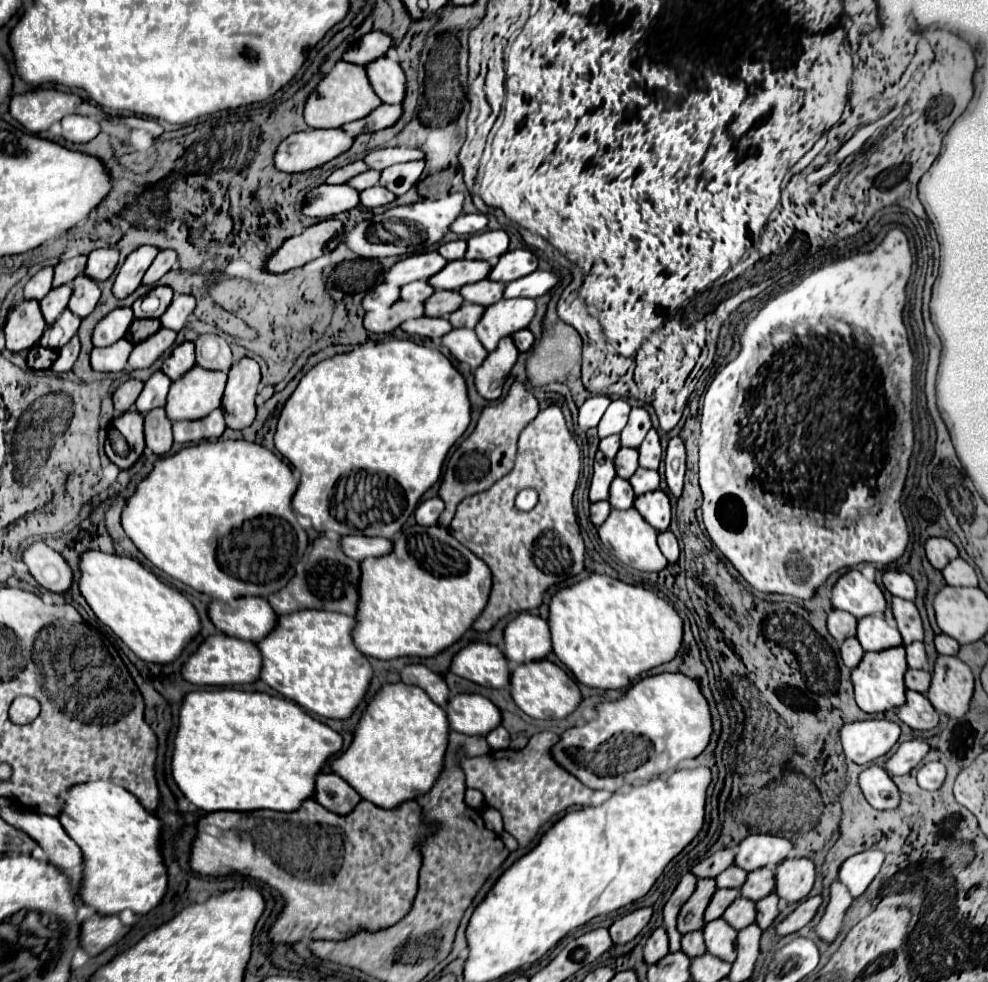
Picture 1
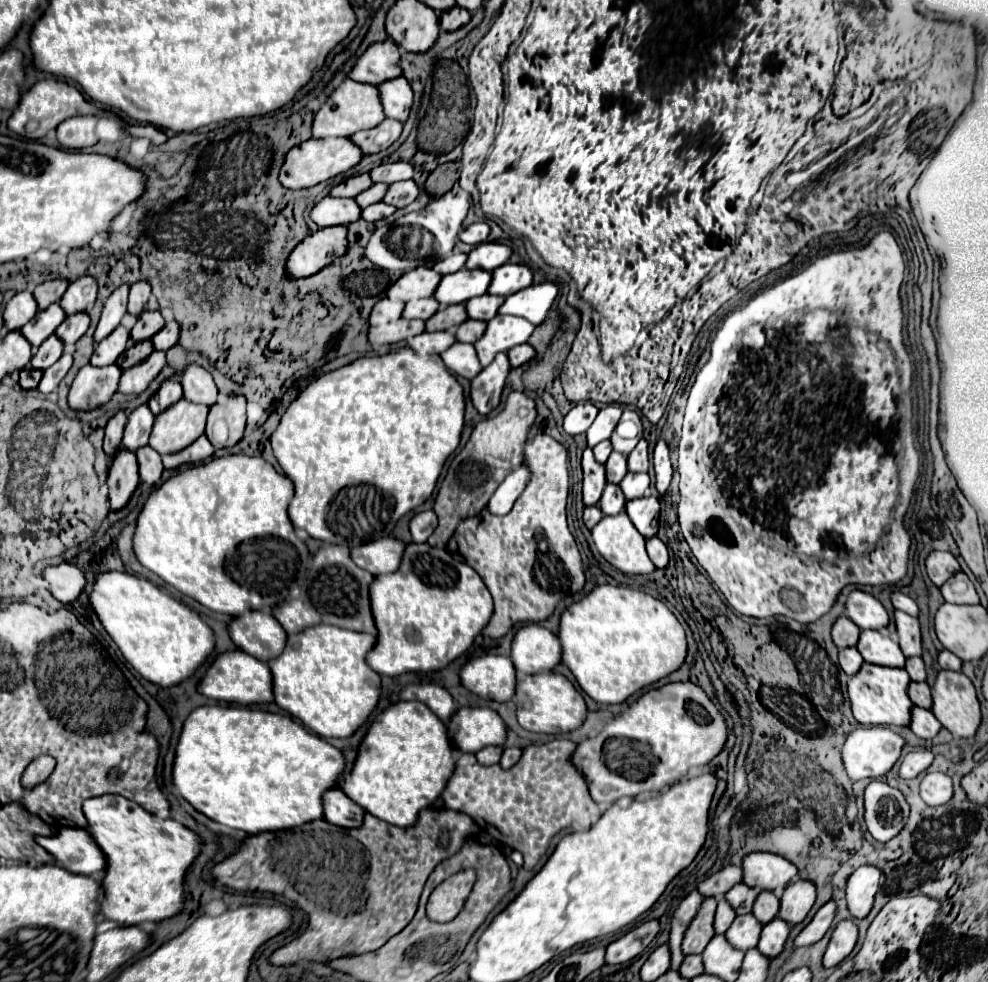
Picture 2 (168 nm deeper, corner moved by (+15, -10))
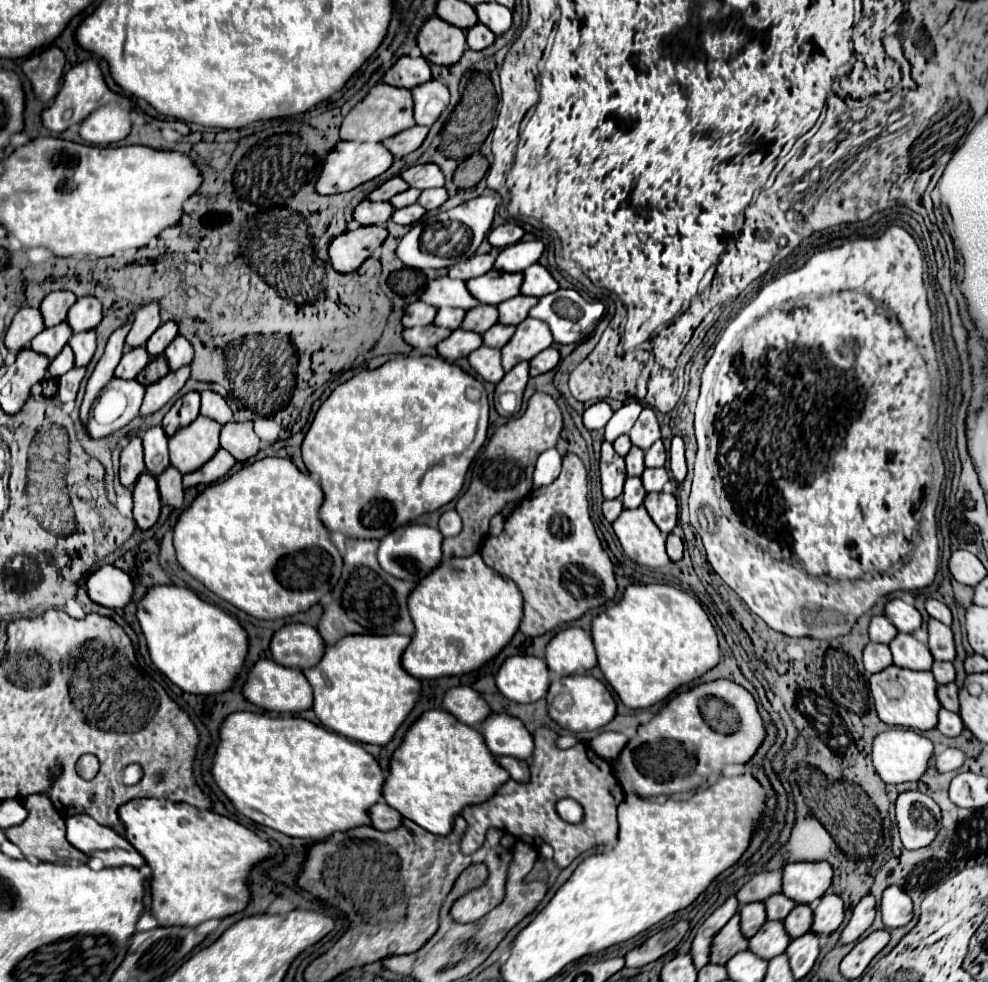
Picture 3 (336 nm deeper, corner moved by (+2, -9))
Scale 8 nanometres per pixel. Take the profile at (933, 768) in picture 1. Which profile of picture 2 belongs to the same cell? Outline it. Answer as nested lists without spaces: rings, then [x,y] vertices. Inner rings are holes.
[[[940,772],[926,774],[920,782],[920,798],[932,806],[946,804],[952,798],[952,780]]]

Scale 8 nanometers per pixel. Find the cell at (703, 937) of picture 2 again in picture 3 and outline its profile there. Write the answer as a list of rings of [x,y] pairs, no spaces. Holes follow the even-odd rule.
[[[735,915],[727,923],[727,927],[721,929],[721,935],[717,935],[717,939],[713,941],[711,961],[717,965],[725,965],[727,959],[731,959],[733,955],[737,955],[739,951],[743,951],[747,947],[749,947],[749,941],[739,931],[739,915]]]

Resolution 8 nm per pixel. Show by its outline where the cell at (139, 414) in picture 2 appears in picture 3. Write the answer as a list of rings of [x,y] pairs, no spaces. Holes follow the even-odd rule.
[[[151,427],[143,435],[143,449],[145,449],[145,465],[147,471],[159,477],[169,465],[169,449],[167,449],[167,435],[163,427]]]

